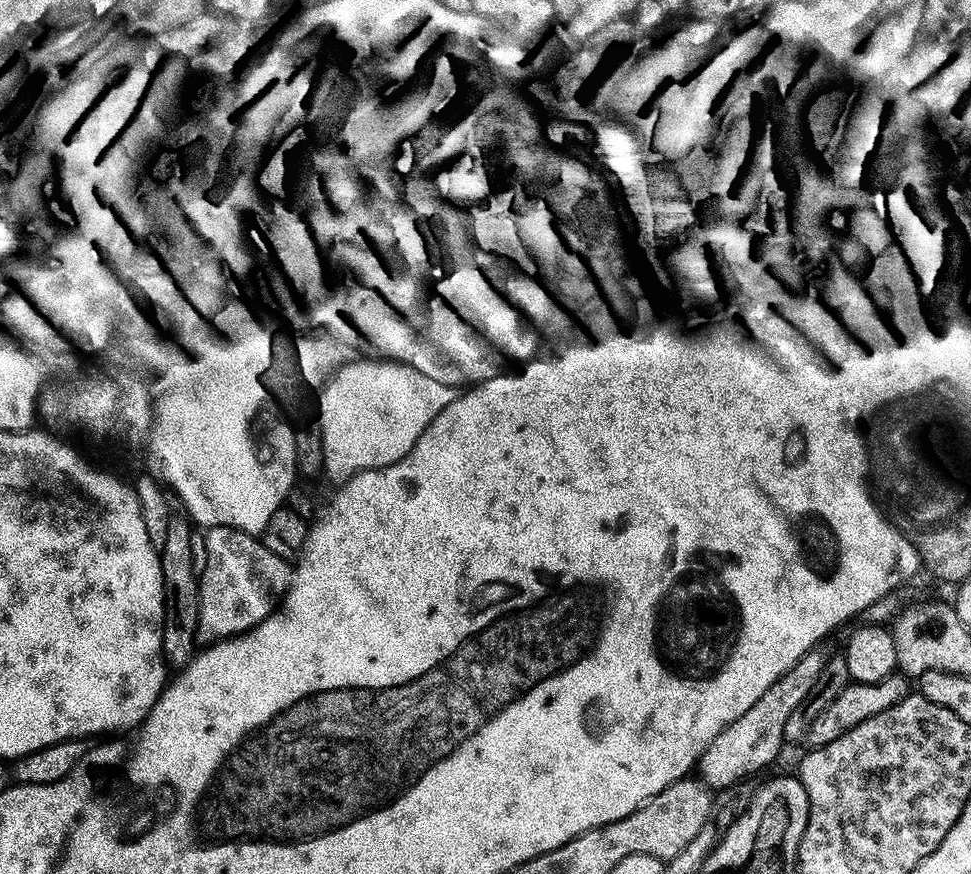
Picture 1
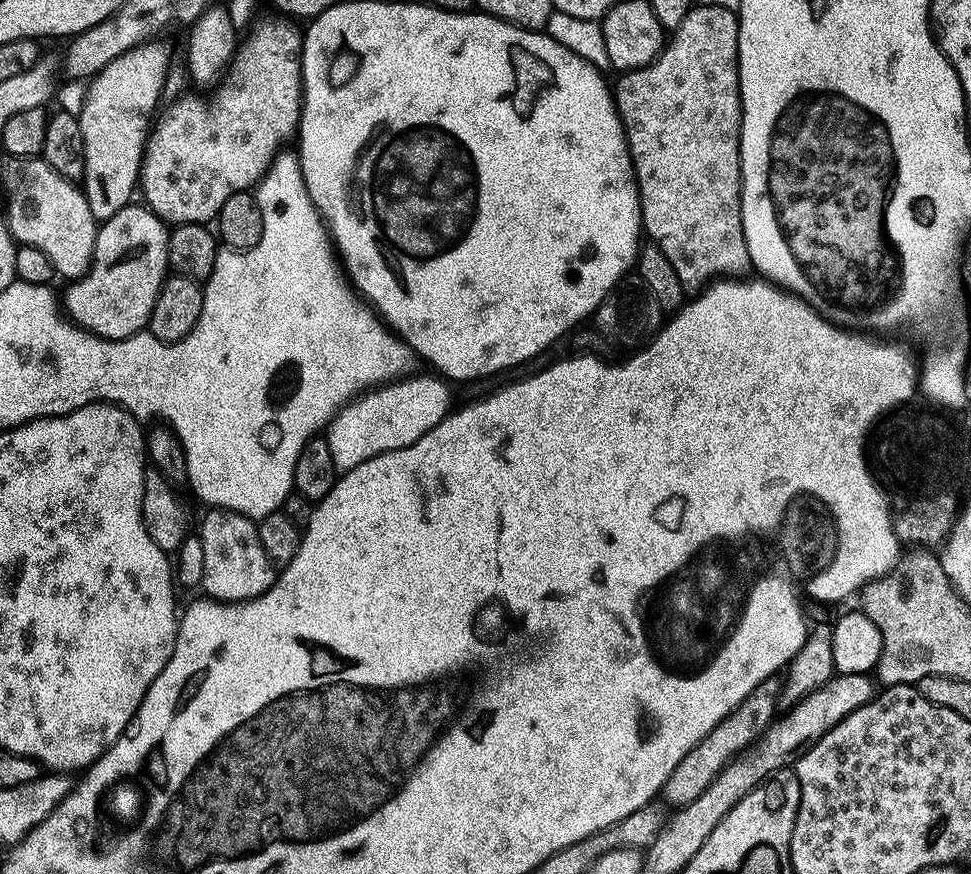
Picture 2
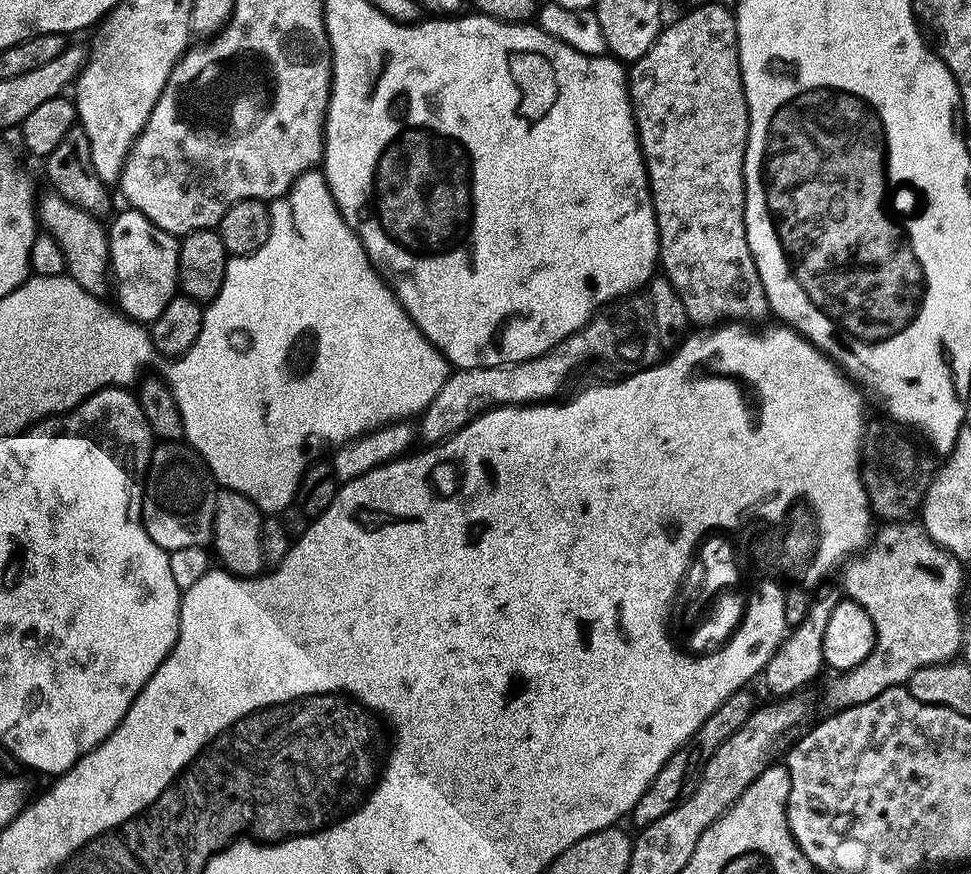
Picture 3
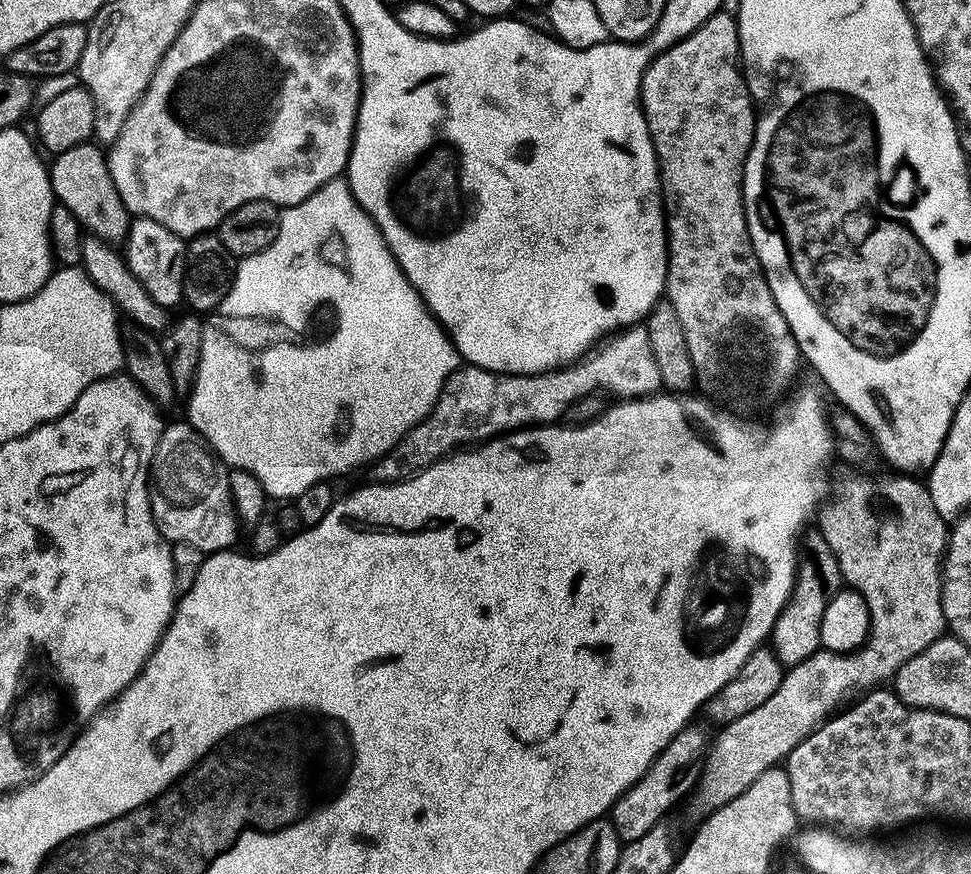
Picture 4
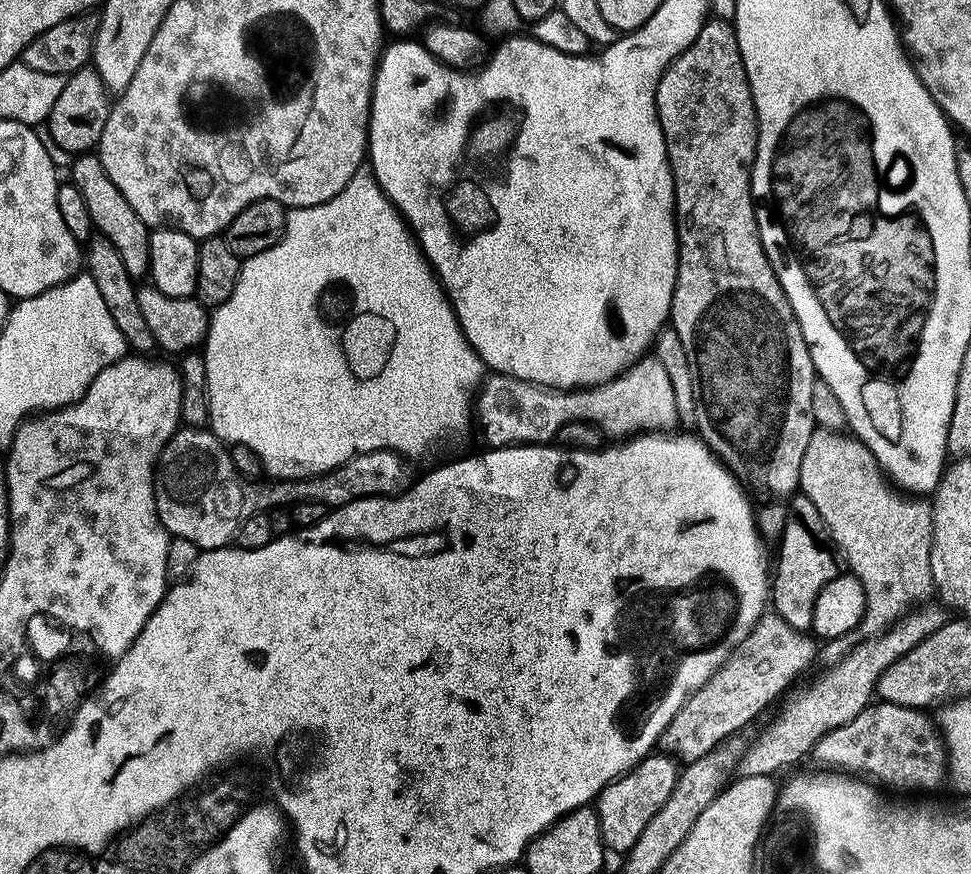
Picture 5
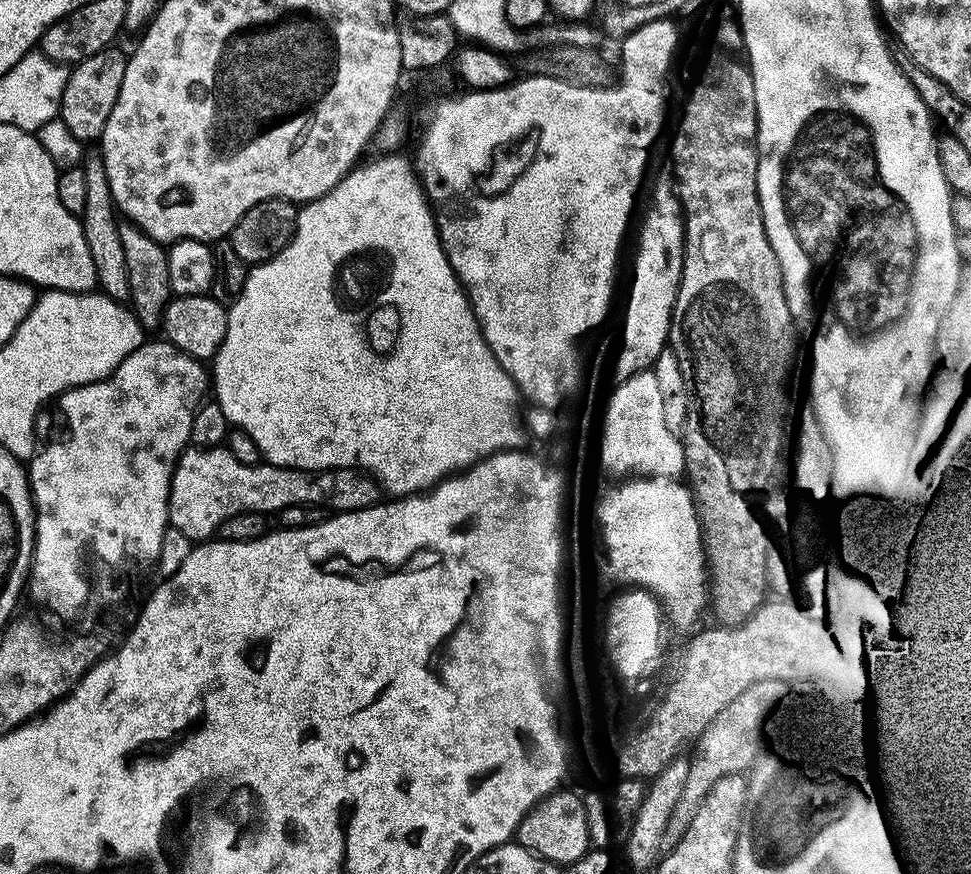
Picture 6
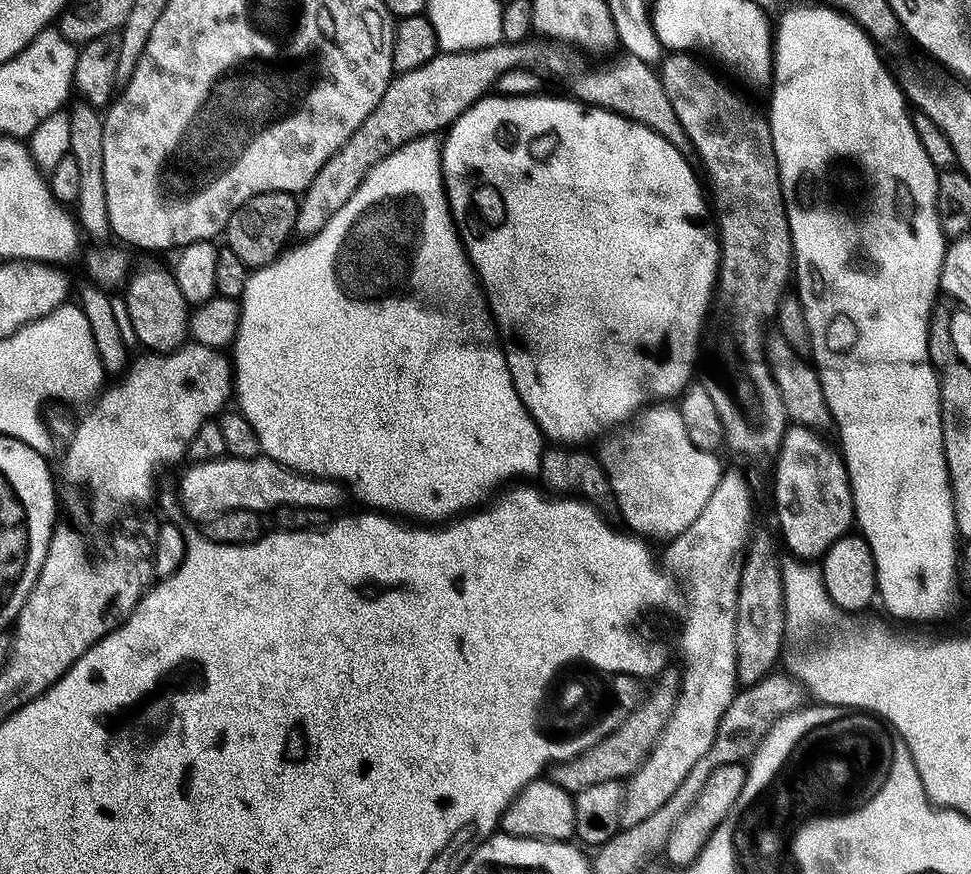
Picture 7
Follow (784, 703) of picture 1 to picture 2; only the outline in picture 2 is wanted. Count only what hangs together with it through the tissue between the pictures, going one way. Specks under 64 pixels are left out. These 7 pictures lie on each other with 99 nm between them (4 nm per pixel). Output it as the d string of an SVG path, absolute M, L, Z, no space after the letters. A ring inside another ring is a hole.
M776 678L763 680L758 687L750 690L750 694L746 694L744 701L729 716L722 718L722 722L710 730L710 734L706 734L706 738L702 738L702 742L698 742L698 746L694 746L694 750L690 750L690 754L686 754L686 758L682 758L682 762L678 762L678 766L674 766L674 774L666 778L662 793L662 800L669 804L670 809L679 810L694 802L694 798L698 798L698 794L702 794L702 790L718 778L720 771L731 760L742 756L751 744L763 736L777 715L780 685L781 681Z

